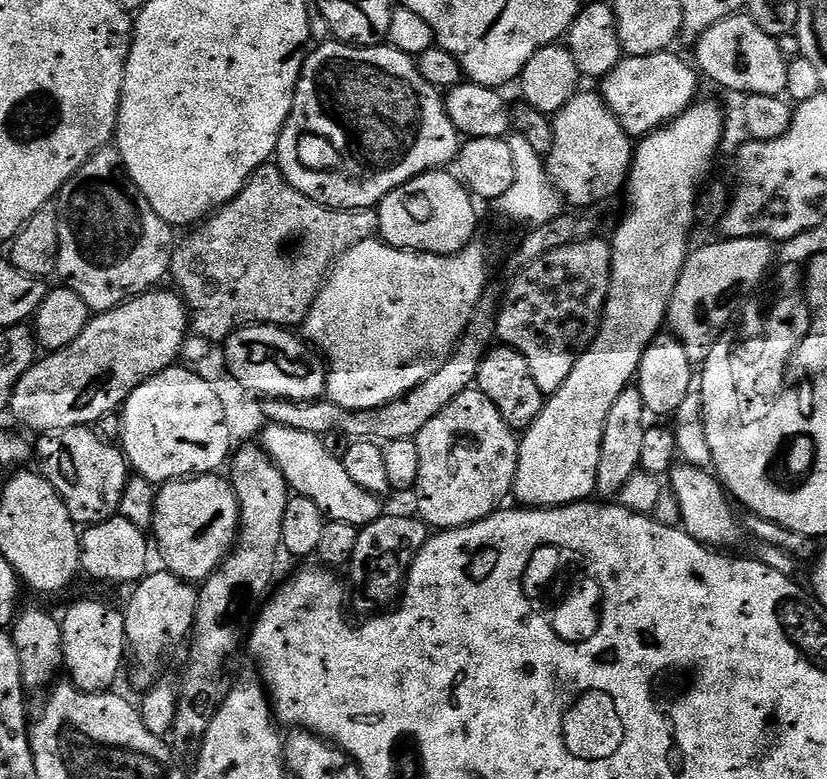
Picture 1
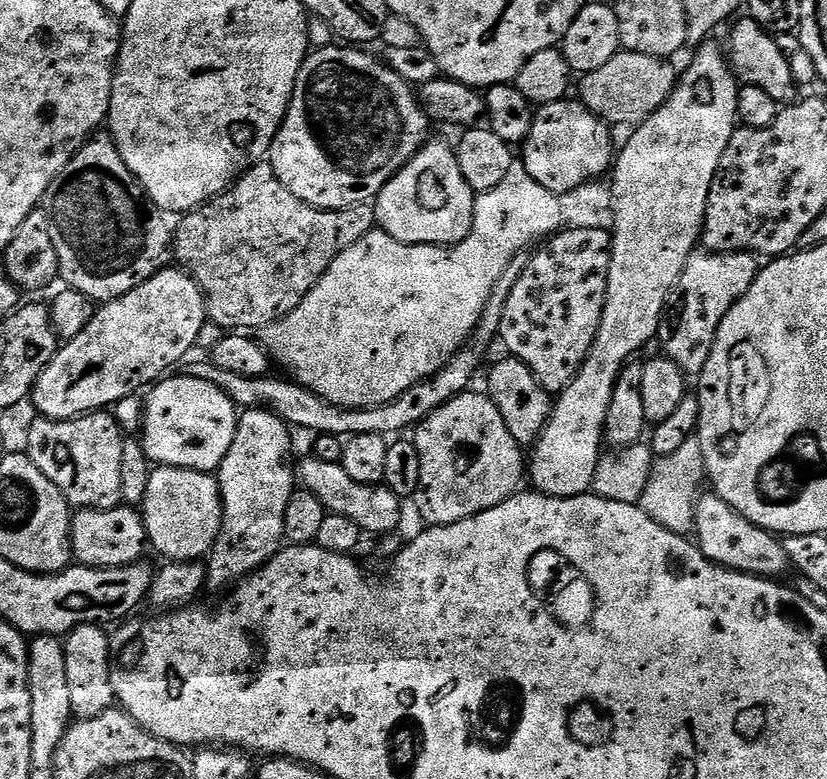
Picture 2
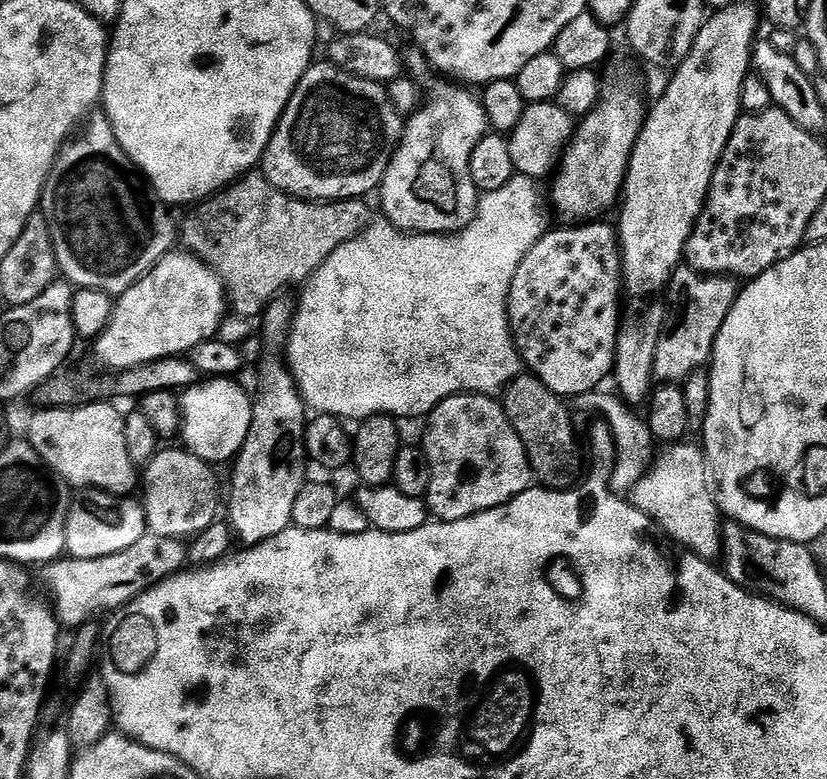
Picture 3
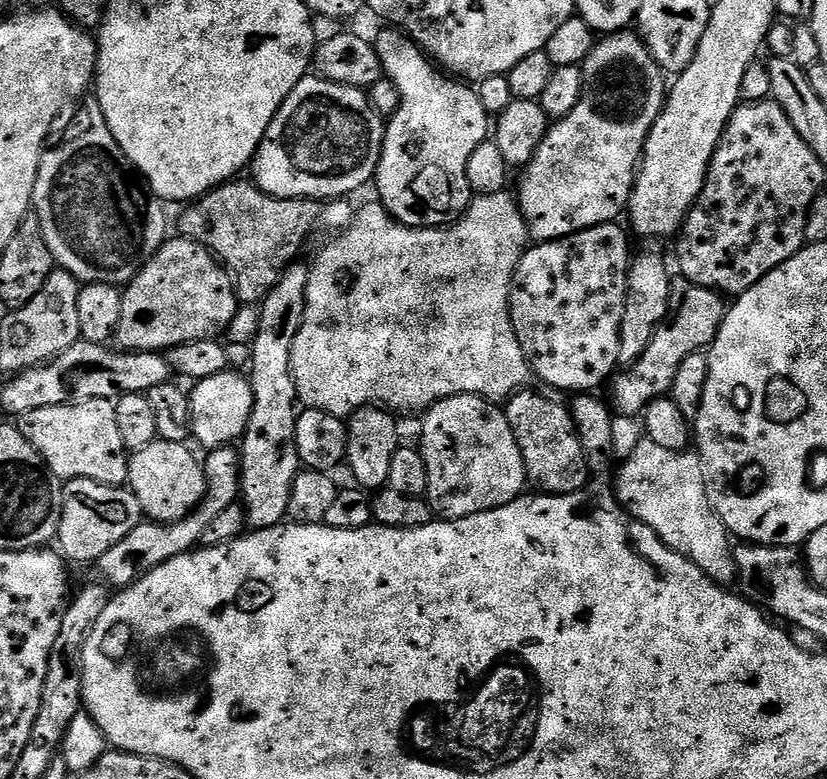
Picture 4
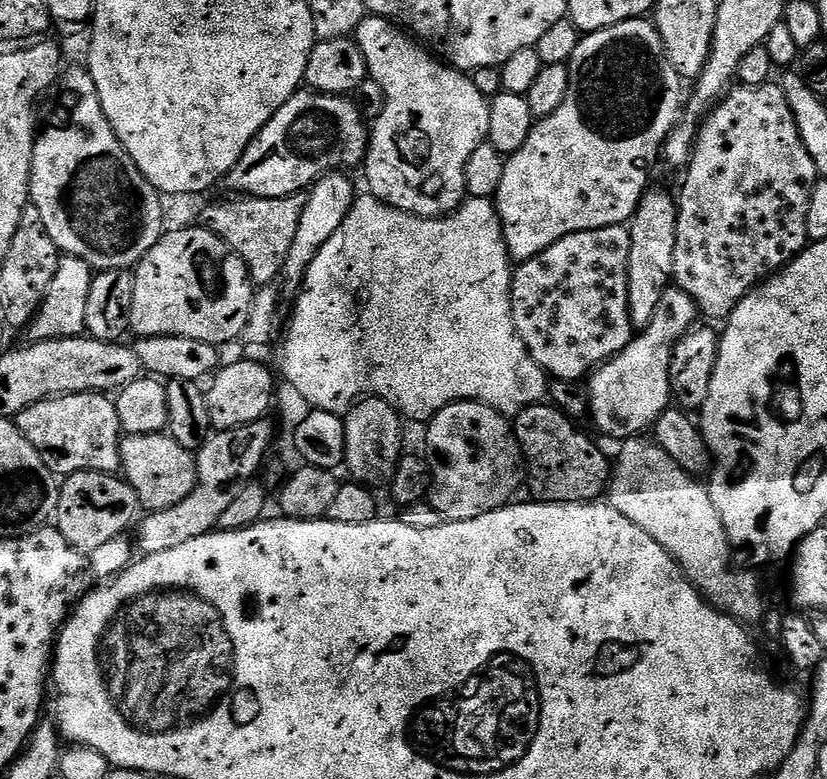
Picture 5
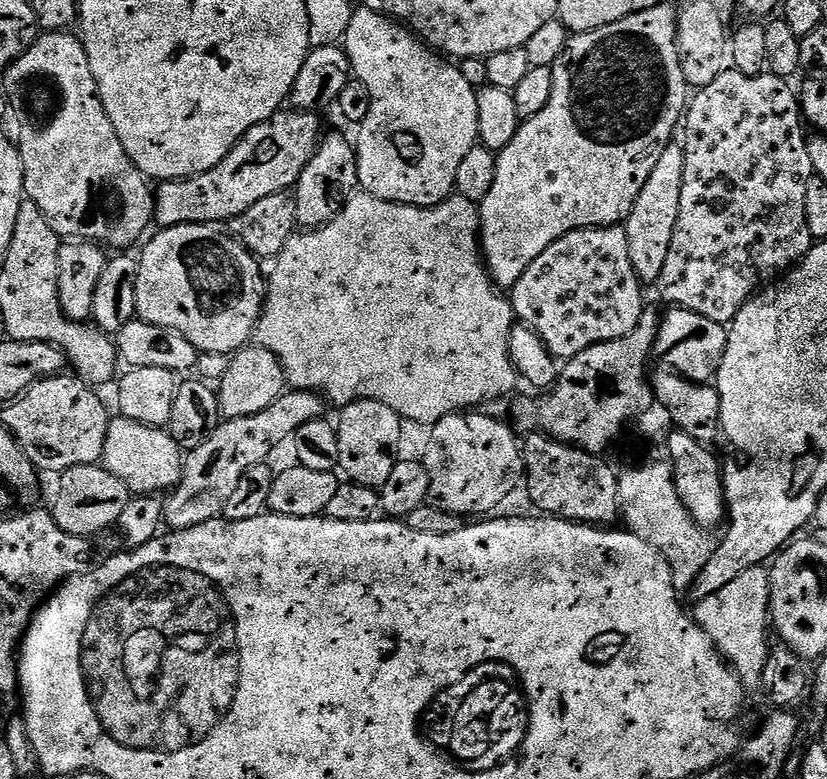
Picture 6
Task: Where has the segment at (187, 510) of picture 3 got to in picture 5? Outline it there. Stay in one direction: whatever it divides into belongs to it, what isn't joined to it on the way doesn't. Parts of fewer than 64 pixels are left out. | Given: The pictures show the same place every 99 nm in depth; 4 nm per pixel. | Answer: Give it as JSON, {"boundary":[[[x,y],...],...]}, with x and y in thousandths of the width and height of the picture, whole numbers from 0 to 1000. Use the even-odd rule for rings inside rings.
{"boundary":[[[204,557],[151,558],[145,567],[145,601],[149,615],[162,629],[170,653],[195,657],[225,639],[237,623],[237,588]]]}

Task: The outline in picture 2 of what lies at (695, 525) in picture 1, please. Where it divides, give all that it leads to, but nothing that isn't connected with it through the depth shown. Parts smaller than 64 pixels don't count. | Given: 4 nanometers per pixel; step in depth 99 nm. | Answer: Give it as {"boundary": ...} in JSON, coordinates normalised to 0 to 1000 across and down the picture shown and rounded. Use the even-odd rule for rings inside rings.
{"boundary":[[[848,635],[843,641],[839,660],[839,693],[848,711],[862,724],[872,724],[874,729],[897,737],[925,742],[947,741],[947,734],[954,733],[955,723],[944,694],[925,678],[912,675],[912,670],[897,665],[897,660],[892,660],[888,650],[873,644],[871,637],[855,635]]]}

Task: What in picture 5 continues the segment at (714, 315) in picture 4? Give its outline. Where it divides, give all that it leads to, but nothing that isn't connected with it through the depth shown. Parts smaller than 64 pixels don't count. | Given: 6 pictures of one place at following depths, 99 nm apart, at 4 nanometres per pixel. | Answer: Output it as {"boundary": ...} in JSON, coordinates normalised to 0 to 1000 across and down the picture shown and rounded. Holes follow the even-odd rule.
{"boundary":[[[809,367],[803,371],[800,388],[791,398],[782,421],[770,425],[764,438],[757,443],[746,457],[716,474],[709,488],[709,504],[711,507],[711,528],[713,539],[721,543],[721,549],[730,560],[736,560],[744,567],[763,565],[779,557],[796,542],[800,530],[808,528],[815,510],[810,496],[810,465],[813,463],[813,447],[821,439],[842,415],[844,397],[842,389],[823,370]]]}

